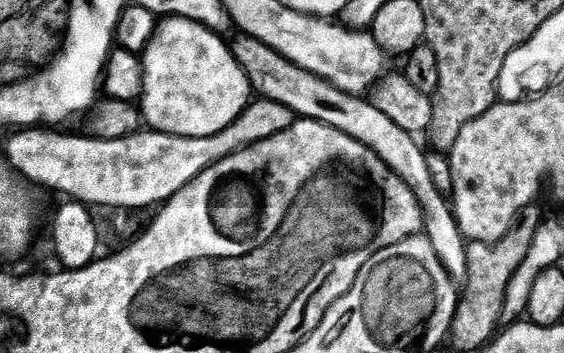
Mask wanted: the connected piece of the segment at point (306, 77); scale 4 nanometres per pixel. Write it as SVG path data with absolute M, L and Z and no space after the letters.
M238 37L240 38L232 42L234 59L248 76L251 91L267 102L284 104L299 119L310 118L313 122L328 124L352 136L352 140L364 144L372 152L376 152L376 156L380 156L380 160L384 160L384 164L388 164L388 168L396 176L400 176L400 180L415 194L421 217L424 219L425 237L429 238L436 248L446 269L451 272L465 271L468 264L467 239L462 229L458 227L458 220L454 217L447 195L445 198L441 188L434 183L430 162L426 159L425 152L418 147L419 139L415 135L404 132L400 124L388 120L388 116L384 116L384 112L380 112L380 108L373 106L365 97L357 98L354 92L341 90L340 87L332 85L327 78L321 78L318 74L292 64L292 60L280 56L280 52L276 52L268 44L256 38Z

